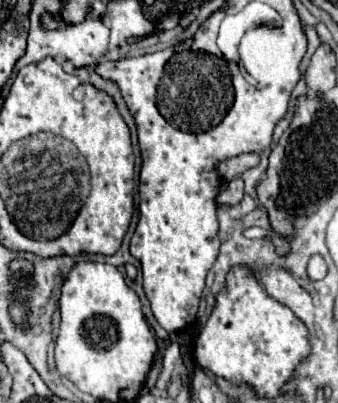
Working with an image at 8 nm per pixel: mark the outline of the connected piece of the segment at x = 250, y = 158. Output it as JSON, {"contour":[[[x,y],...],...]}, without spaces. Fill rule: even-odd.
{"contour":[[[242,153],[242,155],[236,155],[232,159],[224,159],[218,163],[218,173],[226,179],[232,179],[236,175],[240,175],[242,171],[250,169],[250,167],[256,167],[260,161],[258,153]],[[230,173],[230,175],[228,175]]]}

